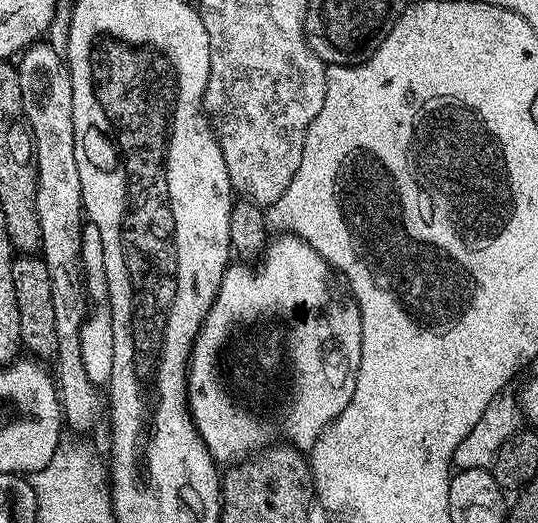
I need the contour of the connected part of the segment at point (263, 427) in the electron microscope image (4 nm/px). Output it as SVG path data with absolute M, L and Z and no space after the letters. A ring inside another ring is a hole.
M281 233L277 240L266 246L259 262L250 266L245 261L233 261L226 267L223 273L223 281L217 290L217 300L211 305L209 316L205 318L205 324L197 339L193 343L193 353L189 357L187 368L187 402L189 413L193 417L193 424L197 426L197 432L201 434L202 441L209 448L210 455L221 465L233 465L238 461L250 458L254 452L260 453L284 440L286 444L295 445L297 450L305 453L317 444L317 438L333 420L343 413L343 409L349 407L351 397L355 393L355 381L361 368L361 342L363 341L363 321L357 308L357 304L349 301L344 303L337 292L338 280L335 272L315 249L307 241L303 241L298 235Z

